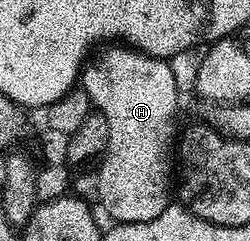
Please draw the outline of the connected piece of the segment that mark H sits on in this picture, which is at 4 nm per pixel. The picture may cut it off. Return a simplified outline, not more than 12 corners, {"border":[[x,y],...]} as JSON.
{"border":[[114,43],[80,85],[108,119],[98,197],[111,222],[172,204],[170,61]]}

